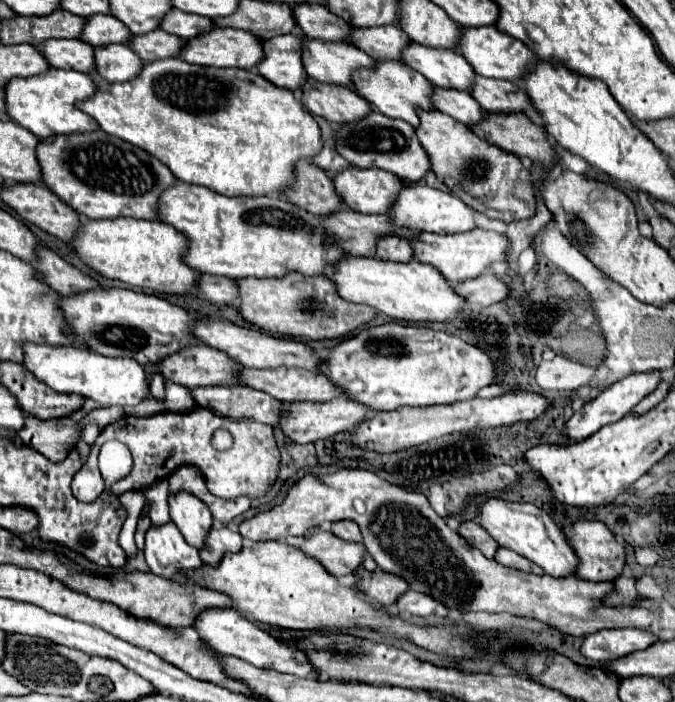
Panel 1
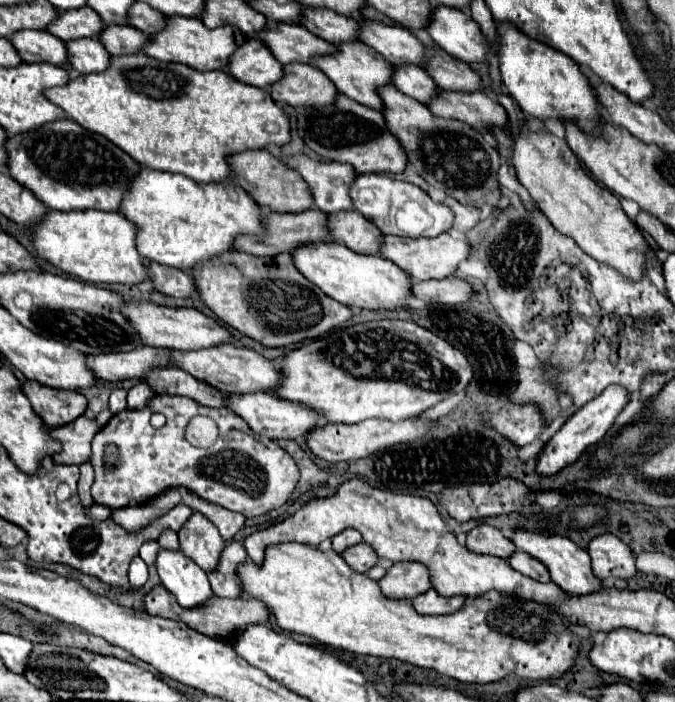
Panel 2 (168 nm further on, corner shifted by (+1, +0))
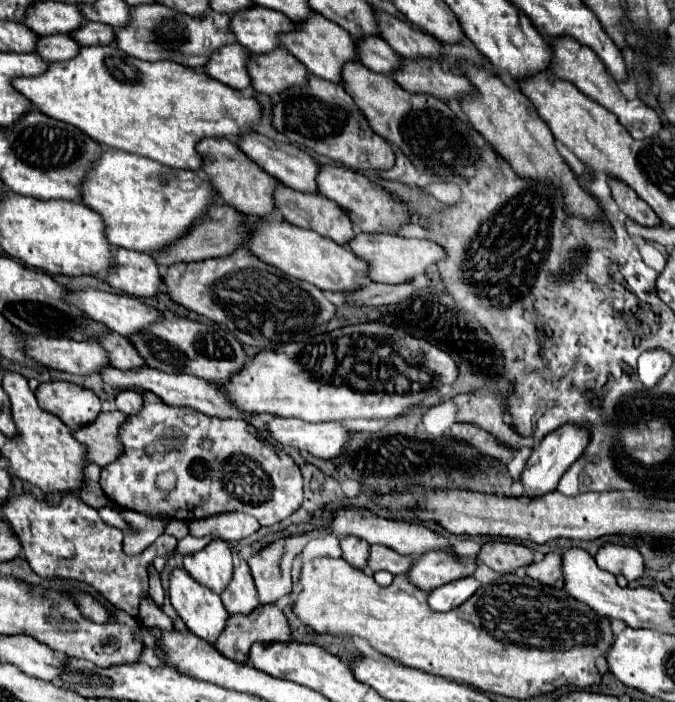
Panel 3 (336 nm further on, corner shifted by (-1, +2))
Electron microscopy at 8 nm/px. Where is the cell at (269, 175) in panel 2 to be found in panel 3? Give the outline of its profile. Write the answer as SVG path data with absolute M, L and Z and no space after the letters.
M204 138L202 142L198 142L196 150L204 158L202 170L208 174L208 178L212 178L212 184L216 186L216 190L220 190L220 198L226 204L236 206L236 210L240 210L242 214L248 214L252 218L264 218L276 210L274 192L278 186L282 186L280 180L270 176L252 158L248 158L238 148L236 142L224 140L224 138Z

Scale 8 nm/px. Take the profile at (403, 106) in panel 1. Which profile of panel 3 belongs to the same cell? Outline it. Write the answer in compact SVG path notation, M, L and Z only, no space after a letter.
M312 14L306 22L296 24L296 32L282 34L282 44L284 48L294 54L314 76L330 80L334 84L342 84L342 68L344 62L360 62L358 50L356 50L356 40L340 26L330 22L328 18L320 14Z

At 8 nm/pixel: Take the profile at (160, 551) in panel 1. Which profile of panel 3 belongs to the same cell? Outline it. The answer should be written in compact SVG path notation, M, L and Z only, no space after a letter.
M174 568L170 574L170 602L174 610L180 614L188 630L192 630L196 636L204 638L206 642L216 642L218 634L224 630L228 612L224 610L224 604L216 592L212 592L208 586L196 582L184 568Z

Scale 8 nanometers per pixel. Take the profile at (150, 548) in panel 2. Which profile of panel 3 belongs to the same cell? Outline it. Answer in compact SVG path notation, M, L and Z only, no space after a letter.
M150 564L148 566L148 576L150 576L150 596L152 596L152 600L158 604L158 606L162 606L162 602L164 602L164 588L162 588L162 584L160 584L160 576L158 576L158 572L156 572L156 568Z

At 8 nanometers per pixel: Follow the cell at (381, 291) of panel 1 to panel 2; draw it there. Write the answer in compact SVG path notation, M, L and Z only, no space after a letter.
M314 242L314 244L302 244L290 254L294 260L294 266L306 280L316 284L326 296L346 304L346 306L358 306L368 310L394 310L404 308L402 300L412 294L412 280L406 272L402 272L396 264L382 256L370 256L370 254L358 254L344 244L338 242Z

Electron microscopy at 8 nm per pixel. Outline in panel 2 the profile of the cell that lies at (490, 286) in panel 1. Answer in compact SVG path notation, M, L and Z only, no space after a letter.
M444 278L444 280L426 280L412 284L412 296L424 302L438 302L438 304L460 304L468 302L472 296L470 284L460 278Z

